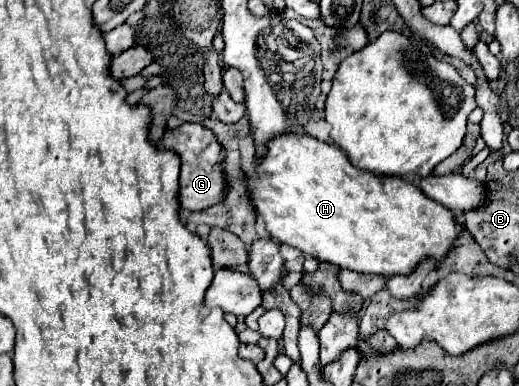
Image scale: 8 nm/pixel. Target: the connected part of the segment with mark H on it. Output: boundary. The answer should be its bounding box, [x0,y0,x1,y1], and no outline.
[248,134,484,278]

